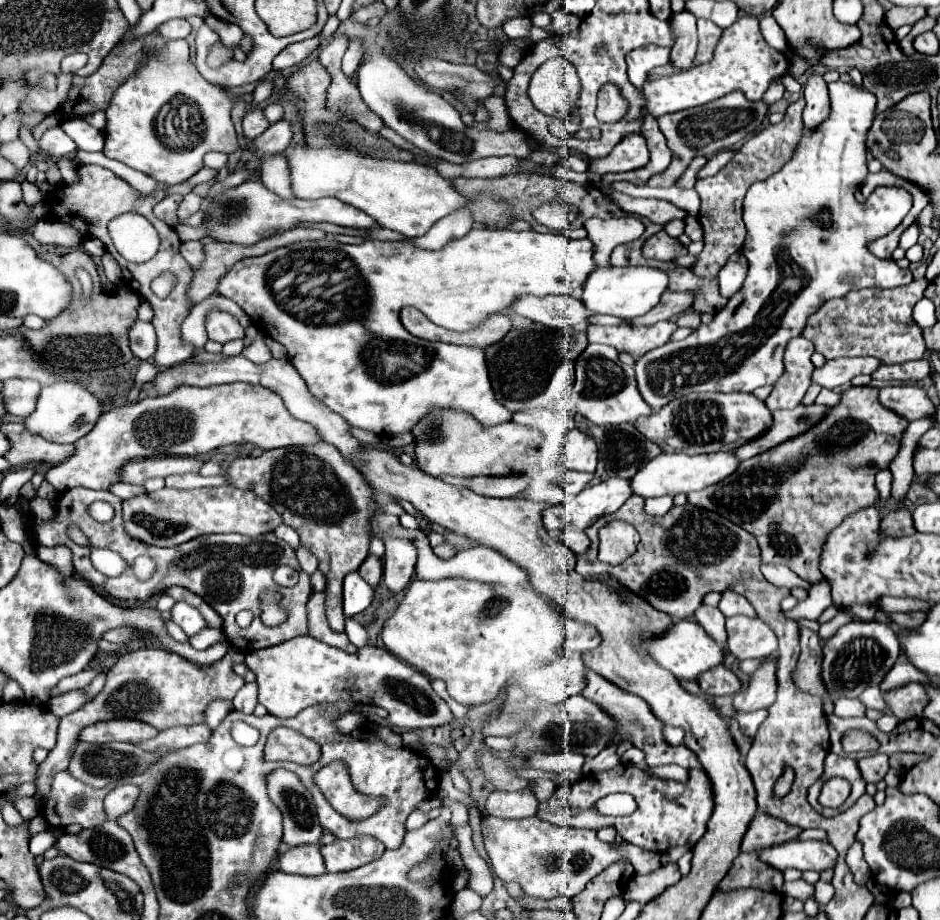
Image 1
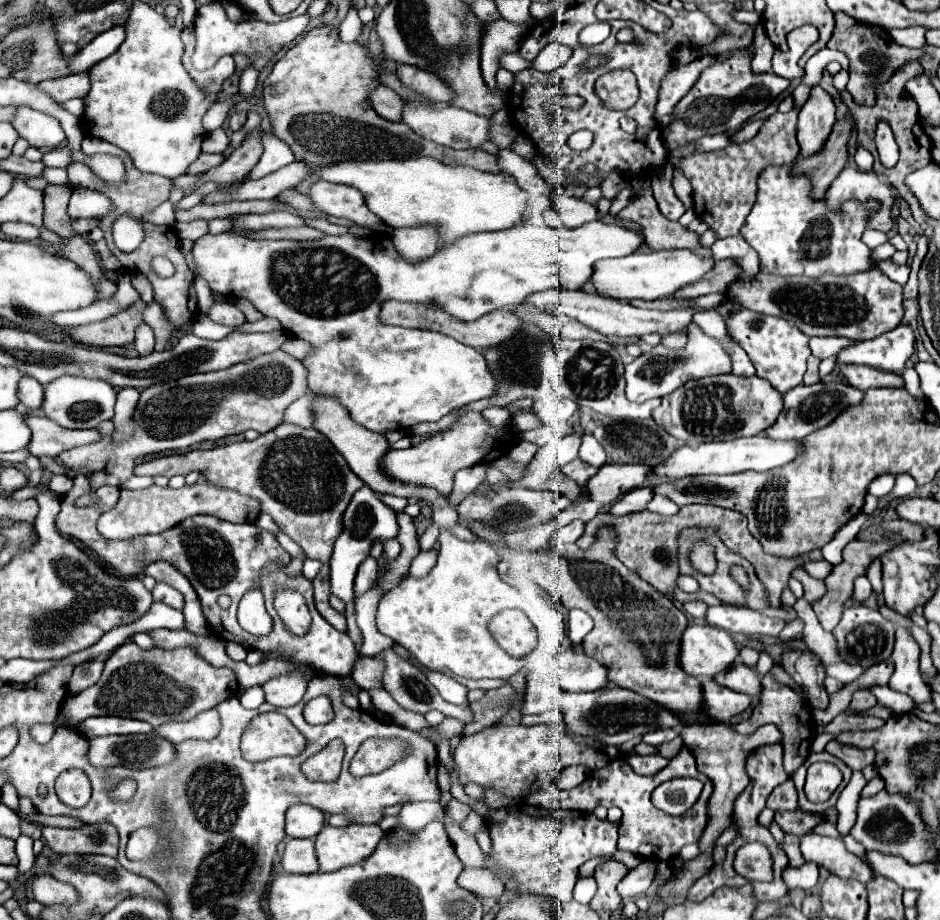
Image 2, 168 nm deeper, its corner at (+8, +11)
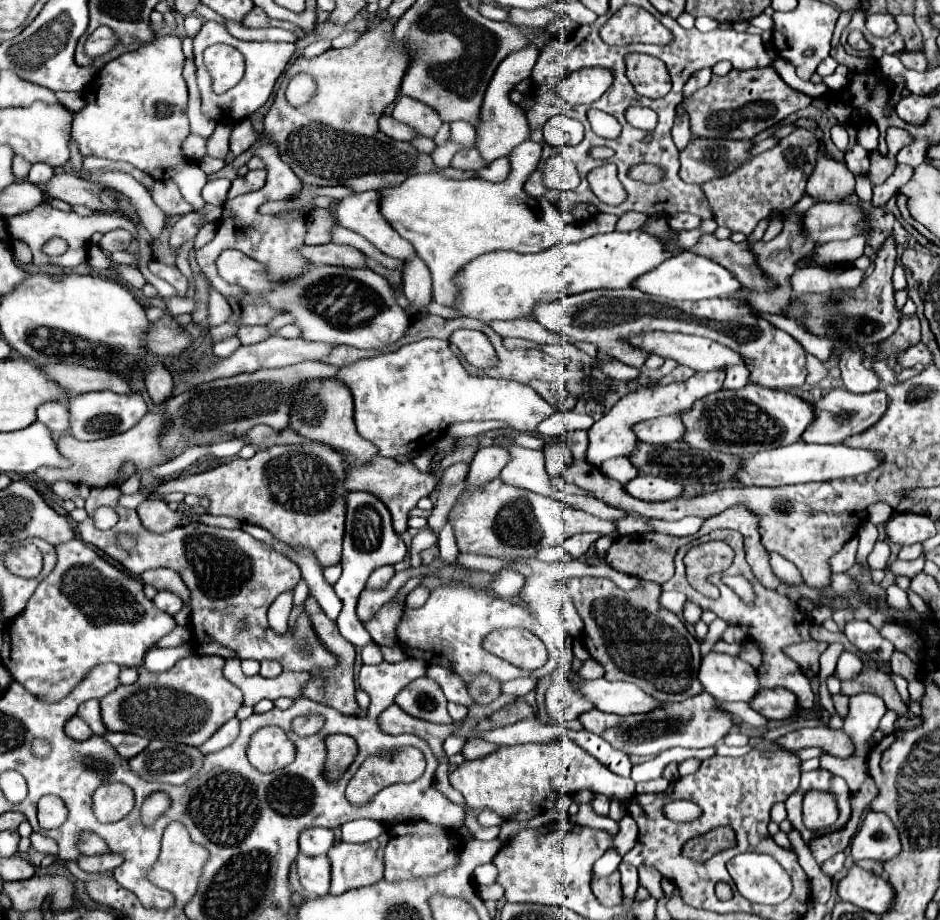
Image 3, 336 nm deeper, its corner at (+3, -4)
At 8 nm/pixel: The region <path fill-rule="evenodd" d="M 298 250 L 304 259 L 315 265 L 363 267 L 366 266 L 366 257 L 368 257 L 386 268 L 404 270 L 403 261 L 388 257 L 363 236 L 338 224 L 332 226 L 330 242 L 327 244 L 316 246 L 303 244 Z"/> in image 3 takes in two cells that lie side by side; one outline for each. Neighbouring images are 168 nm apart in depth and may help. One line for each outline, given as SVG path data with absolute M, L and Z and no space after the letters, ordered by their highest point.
M334 224L334 226L332 226L330 230L330 242L355 247L361 251L361 253L365 254L366 257L378 261L378 263L384 265L386 268L404 270L403 261L381 253L381 251L378 251L378 249L369 243L367 239L363 238L363 236L347 228L343 228L341 225Z
M333 242L316 246L303 244L298 249L302 257L315 265L336 265L343 267L366 266L366 256L355 247Z

